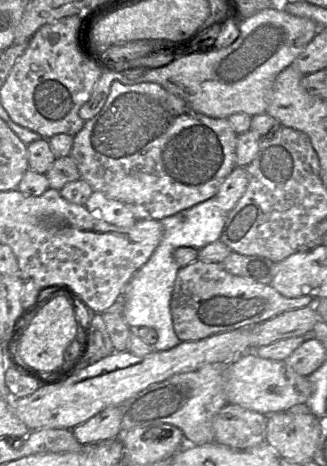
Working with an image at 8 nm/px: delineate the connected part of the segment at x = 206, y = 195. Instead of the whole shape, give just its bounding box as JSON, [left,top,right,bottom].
[70,82,238,221]

